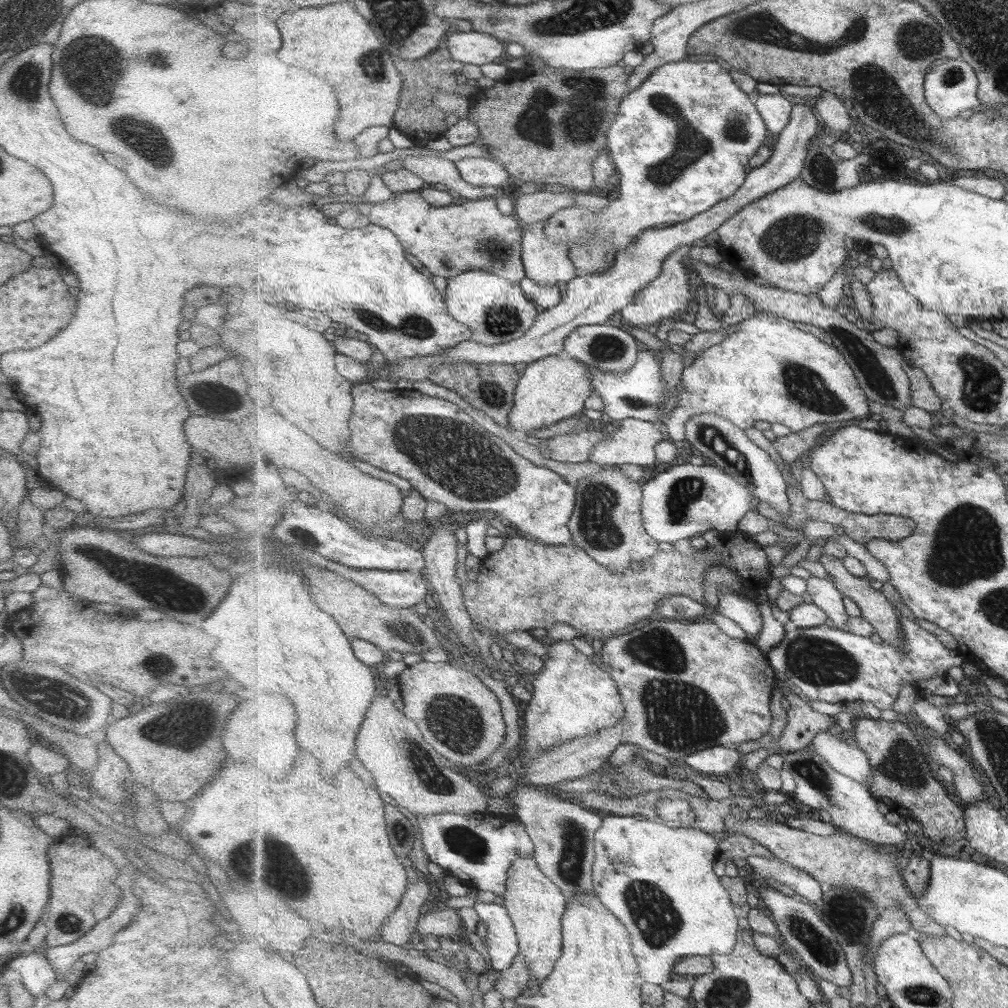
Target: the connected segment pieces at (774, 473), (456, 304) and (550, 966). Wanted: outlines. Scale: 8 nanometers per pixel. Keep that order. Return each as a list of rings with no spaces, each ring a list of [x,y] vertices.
[[[704,412],[689,420],[687,440],[697,454],[703,454],[713,460],[713,464],[724,468],[731,476],[741,481],[741,484],[751,488],[759,502],[772,504],[782,519],[788,519],[791,508],[787,494],[789,484],[785,481],[783,472],[779,470],[779,464],[769,456],[769,452],[750,440],[743,428],[714,412]]]
[[[473,270],[448,280],[446,304],[449,314],[469,328],[472,338],[484,345],[505,344],[521,338],[536,323],[541,309],[530,299],[519,284],[495,276],[485,270]]]
[[[536,856],[531,858],[520,858],[513,862],[508,870],[507,892],[504,903],[509,915],[514,922],[516,933],[520,942],[520,952],[526,956],[528,967],[531,970],[531,978],[543,982],[556,967],[556,962],[563,954],[563,926],[564,915],[568,910],[568,901],[564,892],[559,888],[541,869],[536,861]]]

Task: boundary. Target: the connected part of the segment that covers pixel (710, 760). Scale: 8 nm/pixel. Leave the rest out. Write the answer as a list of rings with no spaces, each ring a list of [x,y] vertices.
[[[720,746],[696,752],[685,758],[684,762],[705,776],[729,777],[742,757],[743,755],[732,746]]]

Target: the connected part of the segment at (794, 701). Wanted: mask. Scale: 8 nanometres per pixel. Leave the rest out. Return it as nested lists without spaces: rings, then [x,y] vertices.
[[[789,694],[786,700],[790,703],[788,725],[777,743],[768,745],[768,749],[758,749],[746,756],[748,770],[757,774],[763,760],[773,754],[797,755],[805,746],[827,729],[837,729],[835,717],[817,712],[811,704],[801,700],[797,694]]]

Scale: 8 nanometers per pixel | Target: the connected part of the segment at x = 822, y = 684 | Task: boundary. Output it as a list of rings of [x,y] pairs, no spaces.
[[[904,616],[900,618],[901,629],[905,633],[905,650],[895,648],[884,641],[877,644],[867,636],[858,636],[836,627],[828,628],[827,624],[823,624],[821,628],[798,628],[792,621],[789,621],[786,624],[787,632],[783,642],[767,654],[768,660],[776,672],[782,672],[809,700],[820,700],[831,704],[865,701],[872,702],[881,710],[891,709],[890,705],[899,698],[906,684],[916,688],[921,680],[945,676],[951,670],[951,666],[962,668],[966,662],[957,649],[945,648],[945,644],[933,632],[923,630],[917,622]]]

